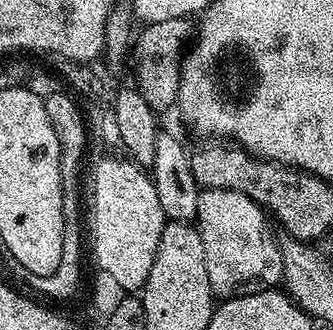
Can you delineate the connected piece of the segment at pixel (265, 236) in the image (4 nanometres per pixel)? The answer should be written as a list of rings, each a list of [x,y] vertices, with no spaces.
[[[233,189],[200,190],[194,222],[205,245],[205,269],[209,269],[209,285],[216,296],[231,297],[240,289],[247,289],[252,285],[258,285],[263,289],[275,289],[282,284],[283,252],[280,240],[275,240],[275,235],[271,232],[272,220],[268,212],[258,207],[245,193],[237,193]]]

